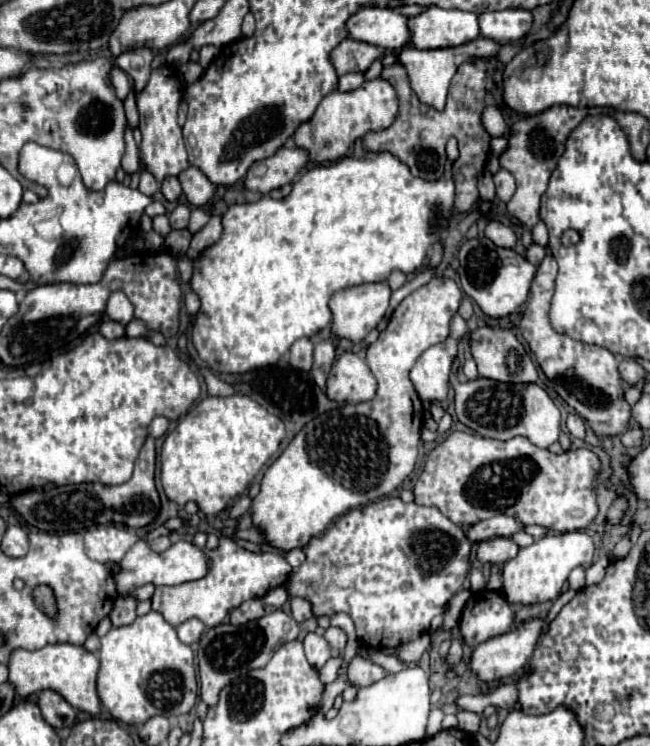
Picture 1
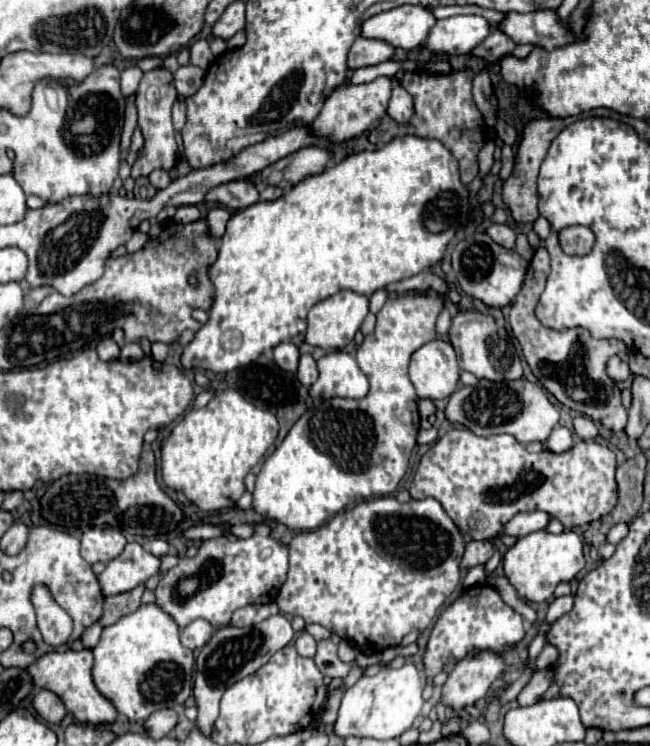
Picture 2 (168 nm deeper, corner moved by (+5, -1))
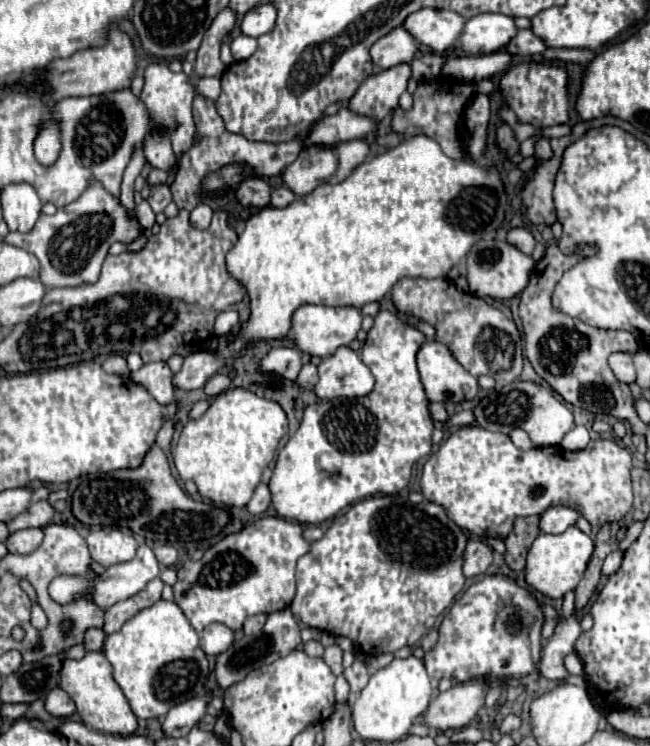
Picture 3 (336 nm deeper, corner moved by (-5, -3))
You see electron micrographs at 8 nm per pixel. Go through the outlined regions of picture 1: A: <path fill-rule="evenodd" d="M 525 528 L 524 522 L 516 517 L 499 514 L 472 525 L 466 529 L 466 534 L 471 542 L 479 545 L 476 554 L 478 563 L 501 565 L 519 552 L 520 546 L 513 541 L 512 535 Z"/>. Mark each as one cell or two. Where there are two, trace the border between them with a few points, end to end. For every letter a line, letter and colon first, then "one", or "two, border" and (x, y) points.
A: two, border (511, 538), (509, 536), (495, 536), (477, 542)

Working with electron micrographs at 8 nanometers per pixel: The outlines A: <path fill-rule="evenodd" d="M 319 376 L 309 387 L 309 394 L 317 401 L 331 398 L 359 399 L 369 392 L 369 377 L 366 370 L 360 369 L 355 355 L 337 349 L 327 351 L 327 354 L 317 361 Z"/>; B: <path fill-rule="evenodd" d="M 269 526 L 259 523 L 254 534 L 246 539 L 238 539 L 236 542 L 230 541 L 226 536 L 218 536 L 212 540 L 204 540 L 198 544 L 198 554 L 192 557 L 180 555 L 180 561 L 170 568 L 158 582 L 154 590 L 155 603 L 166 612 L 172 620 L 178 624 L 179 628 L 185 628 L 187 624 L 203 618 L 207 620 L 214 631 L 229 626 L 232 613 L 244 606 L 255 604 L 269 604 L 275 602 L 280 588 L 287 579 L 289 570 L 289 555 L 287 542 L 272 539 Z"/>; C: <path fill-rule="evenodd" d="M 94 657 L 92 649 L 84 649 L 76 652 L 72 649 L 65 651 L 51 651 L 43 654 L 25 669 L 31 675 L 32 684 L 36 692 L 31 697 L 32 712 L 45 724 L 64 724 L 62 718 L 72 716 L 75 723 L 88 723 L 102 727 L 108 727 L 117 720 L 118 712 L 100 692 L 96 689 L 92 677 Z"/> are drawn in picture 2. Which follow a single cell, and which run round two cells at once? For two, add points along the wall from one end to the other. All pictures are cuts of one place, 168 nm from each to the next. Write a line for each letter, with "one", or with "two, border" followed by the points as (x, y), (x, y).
A: one
B: one
C: two, border (36, 690), (39, 688), (50, 689), (59, 698), (69, 714)

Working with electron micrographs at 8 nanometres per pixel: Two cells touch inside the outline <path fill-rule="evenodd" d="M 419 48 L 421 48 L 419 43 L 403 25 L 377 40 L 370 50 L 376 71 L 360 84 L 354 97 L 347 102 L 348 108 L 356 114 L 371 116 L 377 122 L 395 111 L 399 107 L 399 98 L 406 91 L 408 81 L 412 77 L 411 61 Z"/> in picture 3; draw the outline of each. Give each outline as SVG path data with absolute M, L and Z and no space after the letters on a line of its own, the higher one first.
M402 25L377 40L370 50L370 55L376 70L385 69L411 63L419 48L421 46L414 36Z
M411 63L377 69L360 84L354 97L347 102L348 108L380 122L399 107L399 98L406 91L411 77Z

